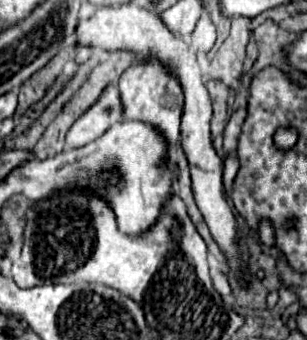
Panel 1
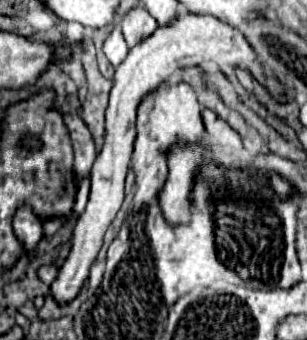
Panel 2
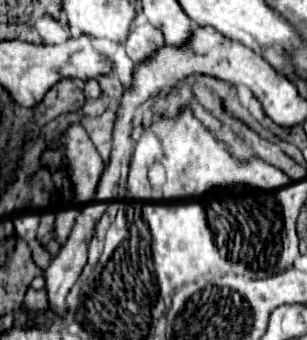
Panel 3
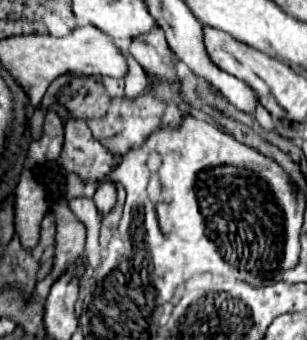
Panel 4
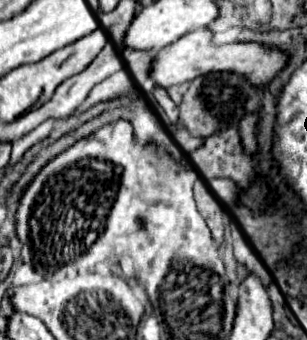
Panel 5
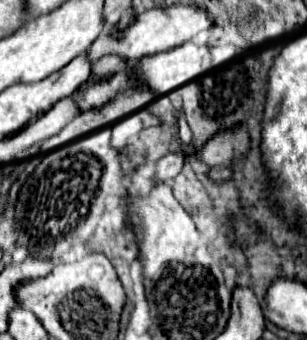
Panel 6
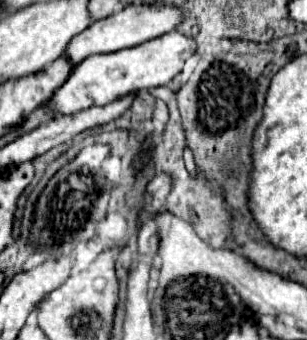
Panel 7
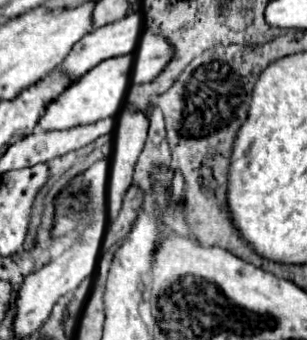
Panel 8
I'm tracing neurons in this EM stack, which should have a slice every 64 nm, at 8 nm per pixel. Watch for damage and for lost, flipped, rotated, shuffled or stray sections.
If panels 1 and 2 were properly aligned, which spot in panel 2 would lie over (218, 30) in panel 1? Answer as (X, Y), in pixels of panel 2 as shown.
(96, 35)

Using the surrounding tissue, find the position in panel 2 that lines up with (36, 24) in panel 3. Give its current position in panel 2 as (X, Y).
(34, 17)

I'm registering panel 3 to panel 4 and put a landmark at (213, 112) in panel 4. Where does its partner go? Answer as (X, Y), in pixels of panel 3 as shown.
(216, 124)

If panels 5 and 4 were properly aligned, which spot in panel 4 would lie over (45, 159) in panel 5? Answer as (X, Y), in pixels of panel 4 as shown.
(269, 164)

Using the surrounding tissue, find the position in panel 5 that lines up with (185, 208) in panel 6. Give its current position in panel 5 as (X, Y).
(201, 211)

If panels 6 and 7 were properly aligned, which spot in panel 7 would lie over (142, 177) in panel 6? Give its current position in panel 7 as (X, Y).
(147, 190)

